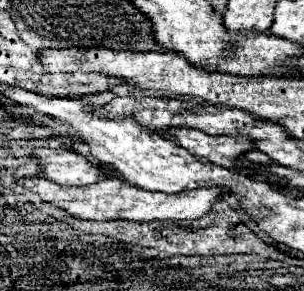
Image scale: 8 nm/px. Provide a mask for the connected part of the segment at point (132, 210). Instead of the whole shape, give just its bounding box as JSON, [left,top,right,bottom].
[19,177,229,221]

